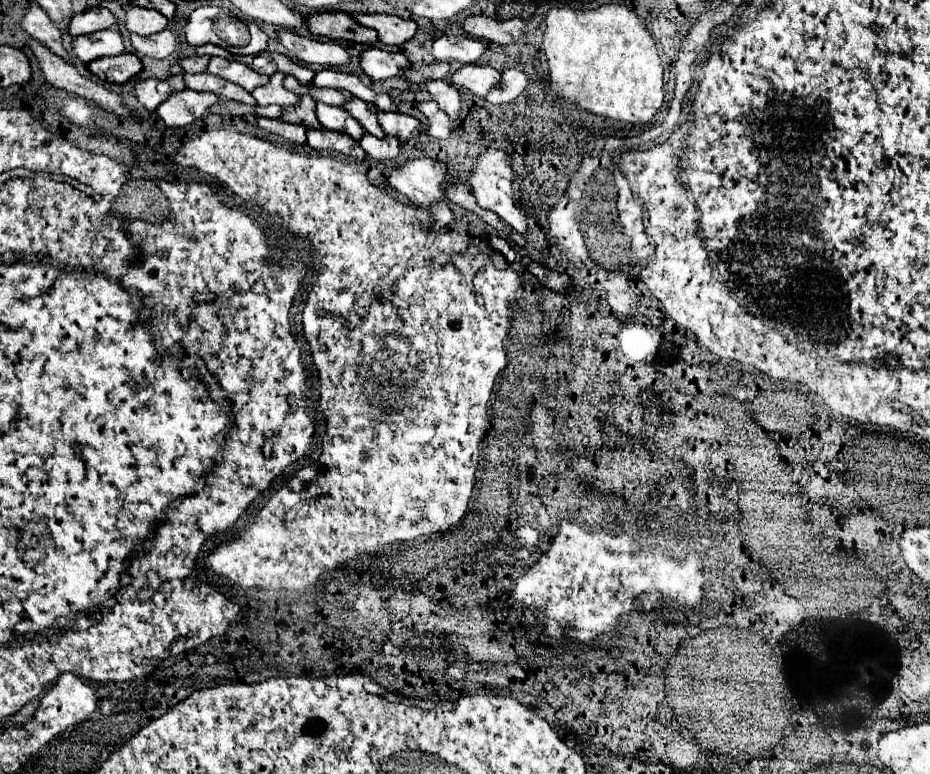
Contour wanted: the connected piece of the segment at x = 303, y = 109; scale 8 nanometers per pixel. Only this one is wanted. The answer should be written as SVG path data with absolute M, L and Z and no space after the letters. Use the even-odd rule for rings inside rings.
M301 97L299 105L283 109L283 117L281 119L289 121L289 123L299 123L299 125L303 125L307 129L323 129L321 123L317 121L315 105L317 105L317 101L313 101L311 97Z

